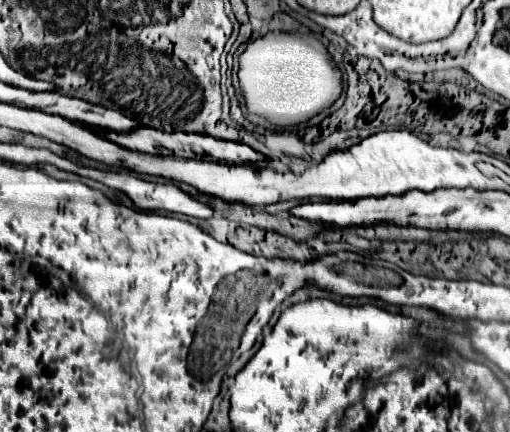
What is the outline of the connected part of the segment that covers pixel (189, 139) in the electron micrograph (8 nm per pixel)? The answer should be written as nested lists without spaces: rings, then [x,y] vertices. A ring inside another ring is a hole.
[[[141,128],[133,134],[109,134],[113,142],[123,144],[125,148],[157,154],[157,156],[173,156],[173,158],[197,158],[197,160],[211,160],[211,162],[223,162],[223,164],[255,164],[255,162],[267,162],[267,158],[259,152],[255,152],[251,146],[231,140],[213,138],[207,134],[187,134],[187,132],[163,132],[155,128]]]

